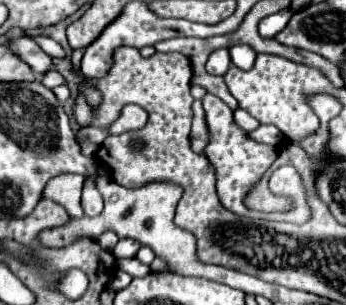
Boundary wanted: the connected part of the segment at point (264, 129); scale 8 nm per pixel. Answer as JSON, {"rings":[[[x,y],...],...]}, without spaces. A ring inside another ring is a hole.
{"rings":[[[259,126],[257,130],[253,130],[249,134],[253,140],[261,142],[261,144],[269,144],[269,146],[279,146],[283,140],[283,134],[279,132],[279,128],[275,126]]]}

